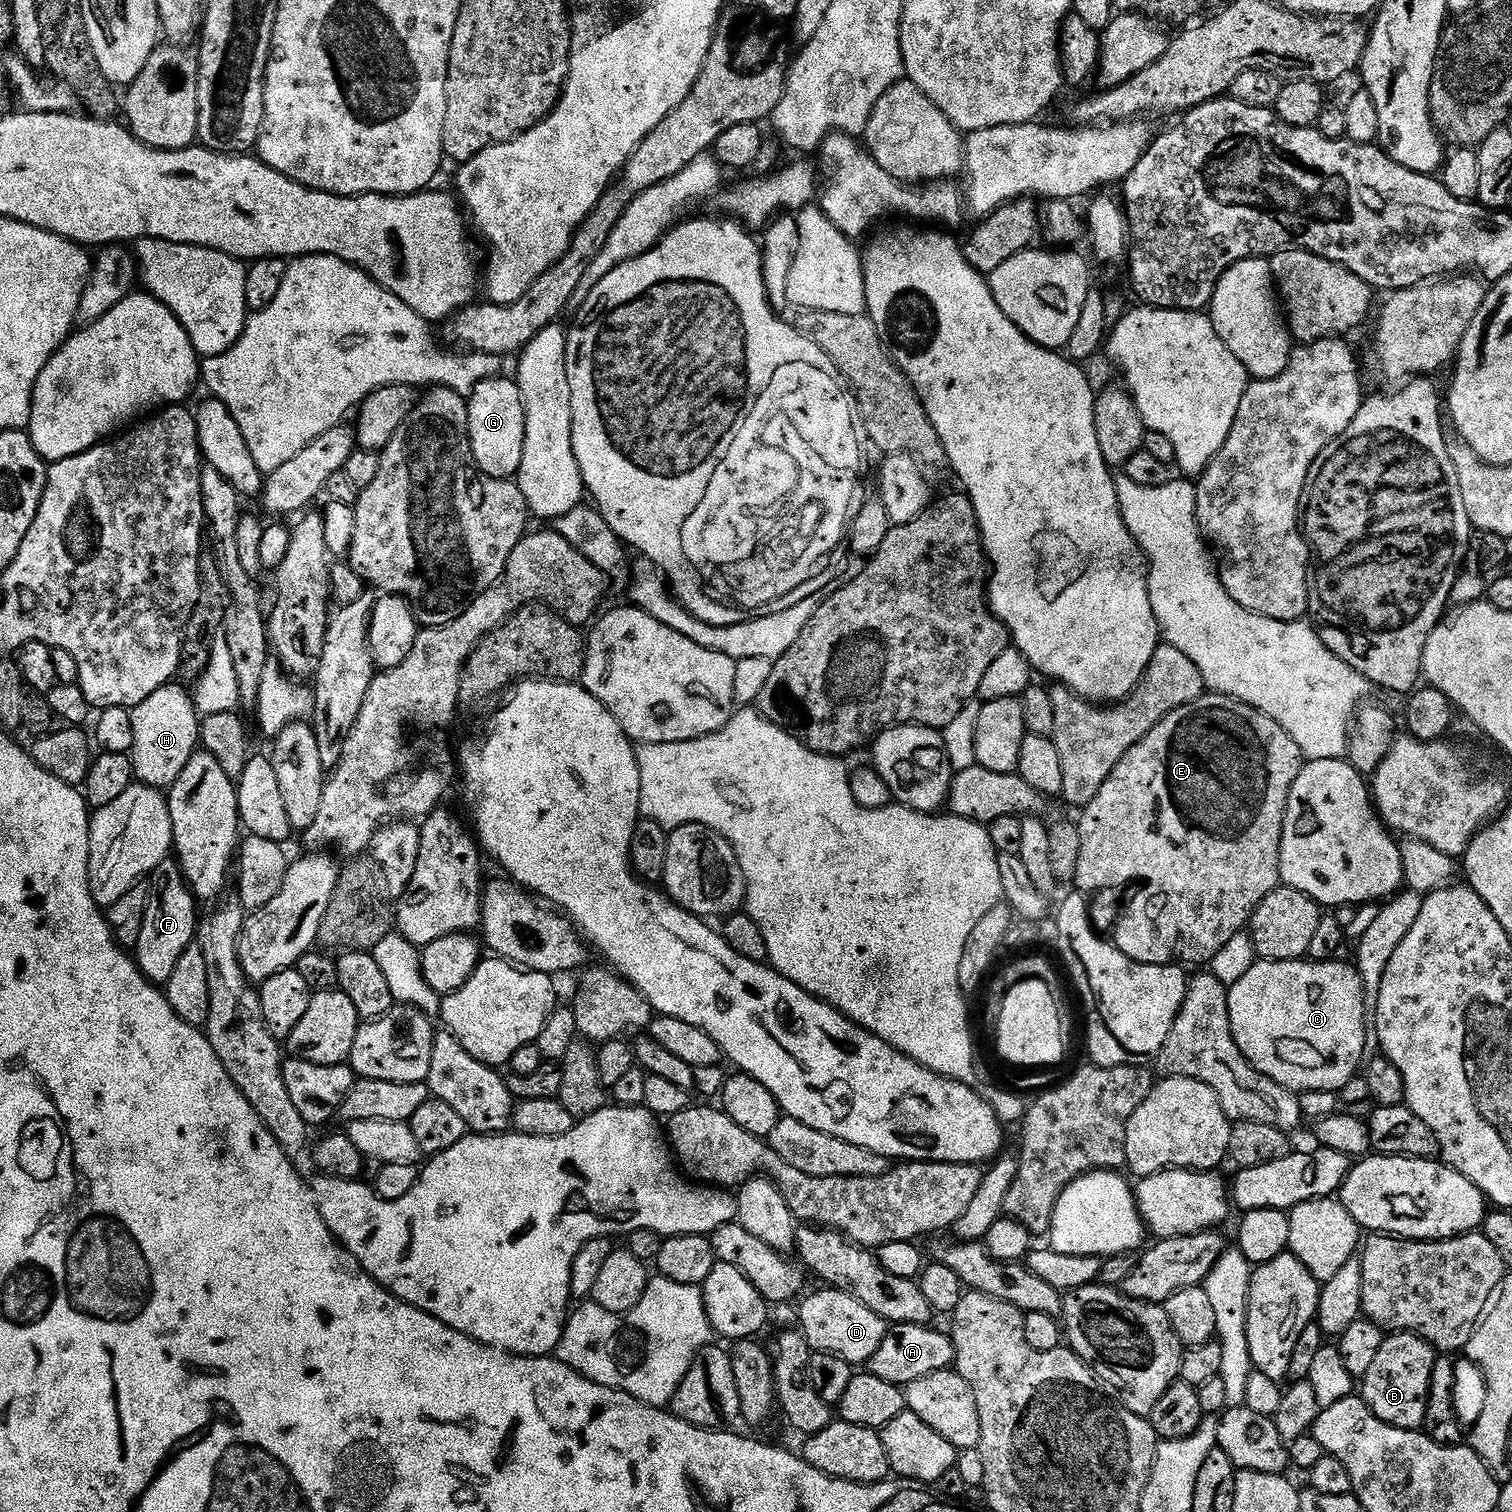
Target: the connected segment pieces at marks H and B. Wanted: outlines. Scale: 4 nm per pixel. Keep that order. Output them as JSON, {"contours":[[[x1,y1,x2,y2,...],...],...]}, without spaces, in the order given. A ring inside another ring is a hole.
{"contours":[[[169,682,160,687,131,711,131,725,134,727,130,753,133,775,139,783,161,790,170,788,177,780,197,751,200,738,200,715,195,699,182,688,183,685,175,684]],[[1393,1332,1385,1335,1370,1370,1359,1381,1358,1396,1382,1422,1407,1432,1423,1429,1430,1394,1430,1374,1434,1374,1437,1351,1413,1332]]]}

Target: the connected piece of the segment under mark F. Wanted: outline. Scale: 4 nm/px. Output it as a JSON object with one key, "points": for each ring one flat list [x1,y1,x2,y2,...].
{"points":[[175,859,164,860,150,877,148,909,142,926,142,934,134,949,134,959,140,972,157,986,167,985,178,958,196,939,198,927,198,901,184,880,184,872]]}

